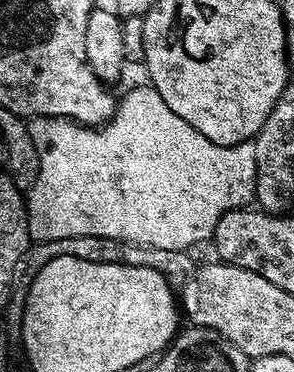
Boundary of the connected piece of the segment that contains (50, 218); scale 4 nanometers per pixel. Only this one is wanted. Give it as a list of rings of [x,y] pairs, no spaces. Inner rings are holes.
[[[152,85],[137,86],[129,90],[117,103],[117,111],[113,117],[103,126],[82,126],[79,122],[73,122],[69,118],[48,118],[39,116],[28,119],[27,125],[31,132],[31,140],[35,144],[35,152],[39,152],[39,176],[33,187],[27,191],[27,213],[29,215],[29,237],[39,242],[51,240],[67,240],[79,236],[95,236],[96,238],[110,238],[120,242],[133,242],[137,246],[150,246],[151,248],[167,248],[168,250],[188,251],[189,246],[196,242],[208,243],[213,237],[215,224],[229,210],[239,210],[248,207],[254,201],[257,192],[257,161],[255,160],[255,148],[253,142],[240,142],[234,146],[215,144],[203,136],[203,132],[195,132],[187,120],[175,116],[171,108],[159,96],[159,92]]]

